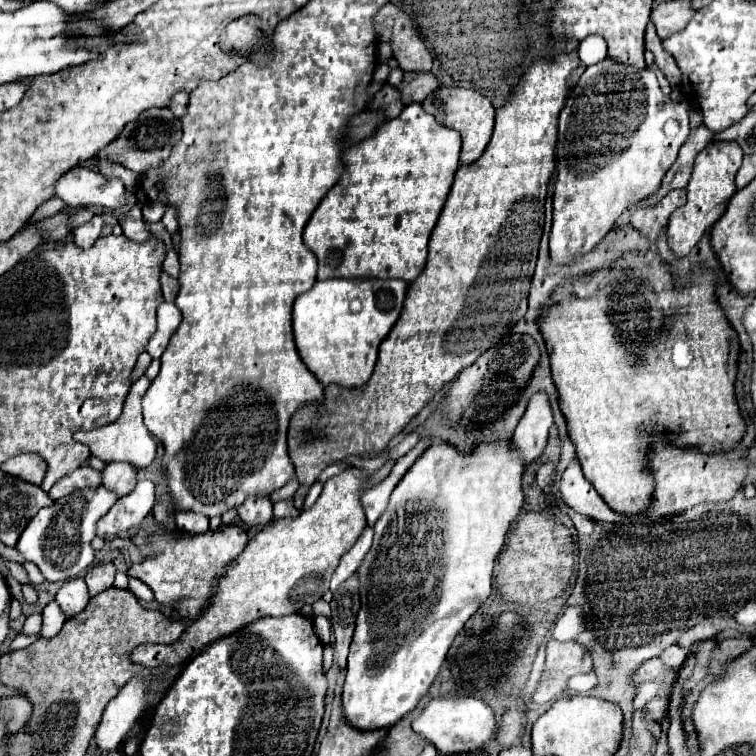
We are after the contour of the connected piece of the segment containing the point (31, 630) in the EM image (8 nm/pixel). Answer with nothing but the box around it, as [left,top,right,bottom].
[22,614,40,636]

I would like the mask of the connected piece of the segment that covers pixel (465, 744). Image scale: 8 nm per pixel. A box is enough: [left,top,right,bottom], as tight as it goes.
[412,694,496,754]

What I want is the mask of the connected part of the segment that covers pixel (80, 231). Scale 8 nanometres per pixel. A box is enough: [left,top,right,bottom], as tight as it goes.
[74,214,104,248]

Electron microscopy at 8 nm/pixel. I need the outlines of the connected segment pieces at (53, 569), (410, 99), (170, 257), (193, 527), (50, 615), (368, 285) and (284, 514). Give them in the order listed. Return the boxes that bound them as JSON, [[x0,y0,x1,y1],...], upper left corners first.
[[16,486,118,582],[398,72,440,104],[162,250,178,278],[176,512,208,534],[40,602,66,638],[292,278,408,386],[274,498,296,520]]

